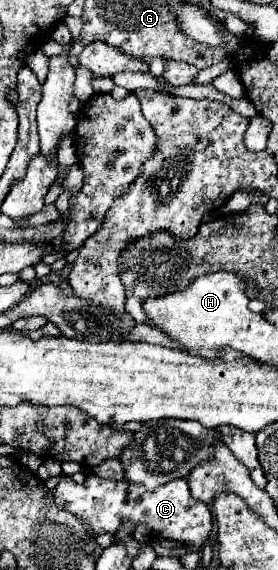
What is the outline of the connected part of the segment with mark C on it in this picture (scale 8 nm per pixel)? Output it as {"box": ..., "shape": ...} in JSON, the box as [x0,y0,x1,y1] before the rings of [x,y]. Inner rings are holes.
{"box":[54,473,212,551],"shape":[[[62,473],[60,483],[54,489],[54,503],[84,521],[90,527],[92,535],[114,535],[124,521],[130,521],[132,525],[146,525],[152,539],[178,541],[194,551],[200,551],[212,533],[210,505],[190,495],[186,479],[172,479],[156,487],[154,491],[144,491],[144,487],[138,483],[110,481],[96,475],[88,475],[88,479],[78,485],[72,481],[70,475]]]}

